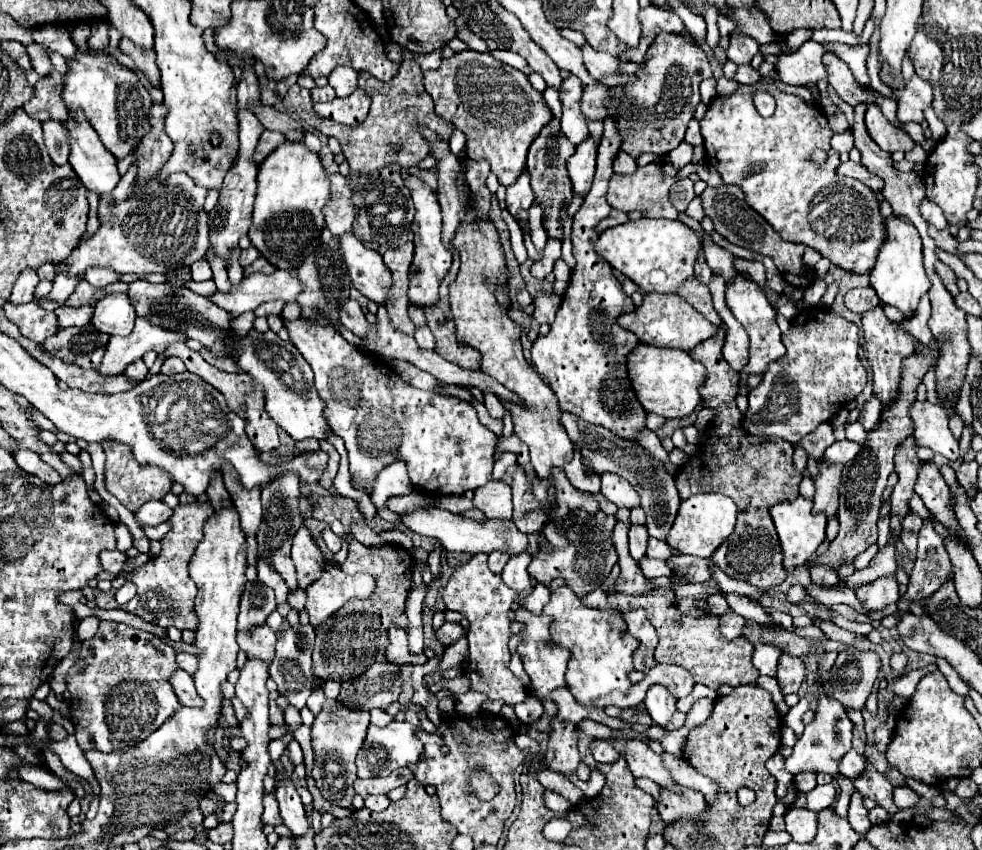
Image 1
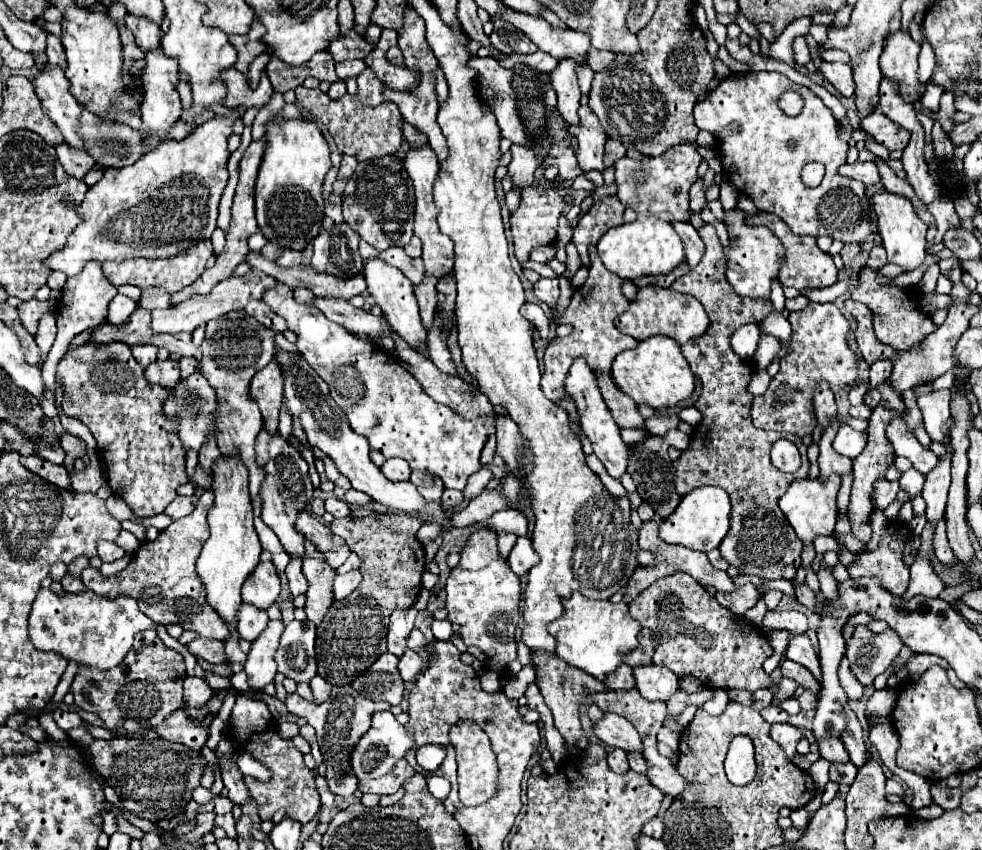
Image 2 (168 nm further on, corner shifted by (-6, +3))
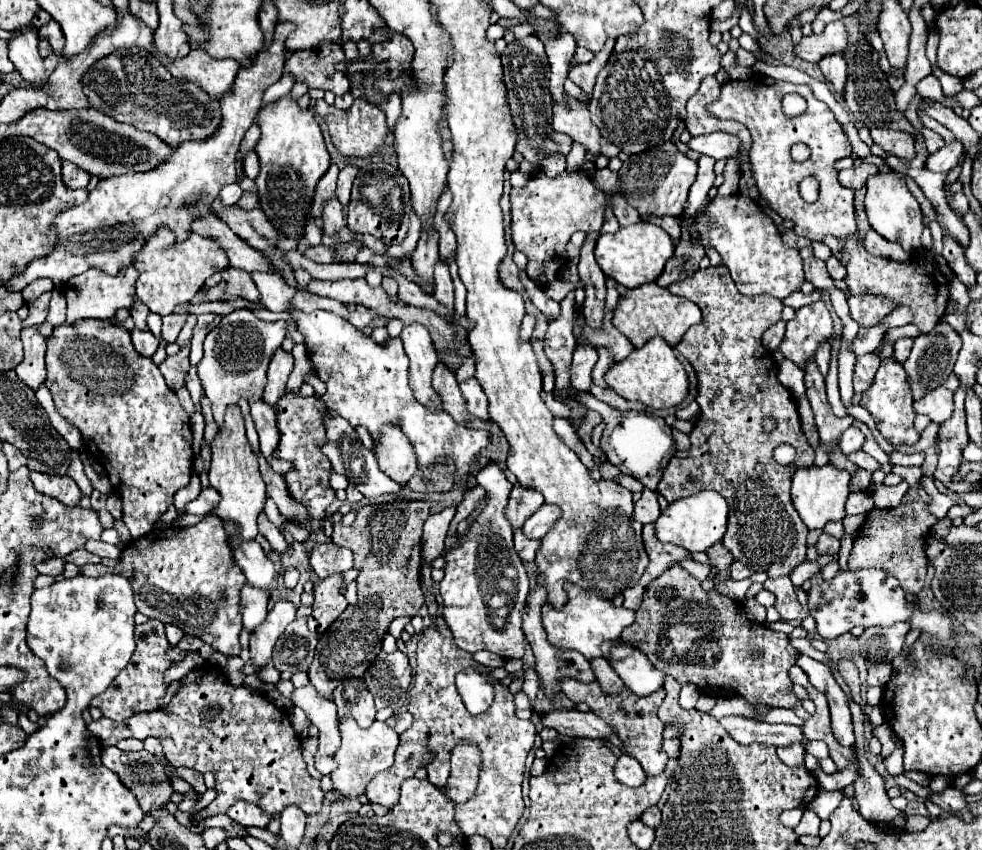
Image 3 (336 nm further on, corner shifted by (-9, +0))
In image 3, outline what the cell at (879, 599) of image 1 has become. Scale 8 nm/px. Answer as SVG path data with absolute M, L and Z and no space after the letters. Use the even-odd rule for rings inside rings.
M921 485L909 487L903 501L893 509L871 509L867 513L867 519L855 537L851 555L849 555L849 569L861 569L861 567L877 567L887 571L889 575L897 577L901 587L913 595L917 595L923 587L925 573L927 573L927 557L925 557L925 541L931 533L931 527L939 521L929 513L929 501L931 497L925 493Z

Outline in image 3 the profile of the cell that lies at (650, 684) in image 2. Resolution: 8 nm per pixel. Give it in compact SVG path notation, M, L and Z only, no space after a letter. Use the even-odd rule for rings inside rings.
M615 645L609 655L609 665L621 677L625 687L629 687L637 695L651 695L653 691L663 687L665 673L657 671L635 647Z

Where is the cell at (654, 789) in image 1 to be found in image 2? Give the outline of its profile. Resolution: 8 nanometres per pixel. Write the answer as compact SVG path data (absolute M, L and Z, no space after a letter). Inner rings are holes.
M632 752L628 753L627 757L631 770L646 775L648 767L642 754L638 752Z

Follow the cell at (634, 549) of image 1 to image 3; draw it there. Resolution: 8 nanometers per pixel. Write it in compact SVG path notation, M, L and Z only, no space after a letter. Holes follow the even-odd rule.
M645 487L641 499L635 503L633 519L637 519L639 523L655 523L659 515L661 515L661 509L657 505L657 493Z

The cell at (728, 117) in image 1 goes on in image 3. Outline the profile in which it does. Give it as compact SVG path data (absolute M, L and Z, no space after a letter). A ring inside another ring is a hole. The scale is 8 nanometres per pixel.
M755 75L747 81L727 81L721 85L721 97L709 107L709 111L721 119L739 121L749 129L753 137L749 159L759 195L771 203L771 209L781 219L795 223L797 235L811 241L821 241L825 235L839 239L855 235L853 191L841 187L835 173L835 161L851 155L851 143L831 109L813 95L809 85L783 83L765 75ZM787 93L799 93L807 101L807 111L799 117L787 117L781 109L781 99ZM795 143L805 143L811 149L811 157L805 163L791 159L791 147ZM809 175L819 181L819 199L815 203L803 201L799 195L799 183Z

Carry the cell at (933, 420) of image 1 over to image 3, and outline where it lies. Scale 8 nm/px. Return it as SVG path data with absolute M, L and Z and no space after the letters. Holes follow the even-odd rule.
M939 385L937 389L929 391L925 397L921 397L919 401L913 403L913 409L917 413L925 413L929 415L929 419L933 423L945 423L951 413L953 413L953 393L949 389L945 389L943 385Z

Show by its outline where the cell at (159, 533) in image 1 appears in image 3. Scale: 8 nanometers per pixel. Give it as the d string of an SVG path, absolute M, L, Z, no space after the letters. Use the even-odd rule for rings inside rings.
M81 319L77 323L61 323L61 325L53 327L53 335L47 339L47 357L45 359L47 359L47 381L45 381L45 385L47 385L47 389L53 395L53 401L55 401L55 407L59 411L59 415L65 417L69 423L73 423L81 431L81 437L83 437L83 443L85 443L87 451L91 453L91 457L95 457L97 463L103 465L111 485L115 487L115 491L119 493L119 497L123 501L123 523L129 527L131 537L139 539L139 537L147 535L153 529L153 525L161 519L161 515L167 511L167 507L173 503L173 495L181 487L185 487L189 483L189 479L191 479L193 451L191 451L189 415L181 407L177 395L167 387L159 367L149 357L137 355L137 351L133 351L133 345L131 345L131 339L129 339L129 331L125 327L121 327L121 325L111 323L109 319L107 321L101 321L101 319Z

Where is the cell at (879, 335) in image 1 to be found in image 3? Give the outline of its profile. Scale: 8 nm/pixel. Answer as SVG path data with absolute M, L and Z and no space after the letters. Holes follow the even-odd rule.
M845 239L845 249L839 257L843 267L847 269L845 283L851 289L851 295L859 293L873 293L873 295L887 295L891 297L897 307L907 305L915 313L915 325L921 329L921 333L929 333L931 327L939 323L939 319L945 315L947 301L949 301L949 281L939 271L937 265L931 265L927 261L925 253L917 253L911 257L911 263L899 263L887 257L875 257L865 251L863 243L857 239Z

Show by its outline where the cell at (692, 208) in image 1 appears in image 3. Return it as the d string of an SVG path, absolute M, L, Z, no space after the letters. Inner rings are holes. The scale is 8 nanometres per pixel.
M725 265L699 269L695 275L675 281L667 287L673 295L681 295L699 305L703 319L693 325L683 339L677 343L677 351L693 365L697 375L697 403L701 407L701 419L695 423L689 433L691 449L687 459L671 459L669 467L663 471L663 479L659 483L659 493L665 495L667 501L677 501L681 497L693 495L695 491L714 490L725 497L729 505L729 523L723 535L723 545L731 551L731 555L747 565L753 571L765 571L769 577L789 575L799 563L805 561L807 551L807 527L801 521L799 513L793 507L789 489L795 465L811 467L815 459L813 447L807 443L801 433L801 421L797 413L797 405L789 389L785 389L777 379L777 361L769 349L761 345L761 335L781 321L783 305L777 297L761 295L761 297L745 297L737 291L729 271ZM765 419L775 419L775 429L771 433L763 431ZM781 443L791 445L797 451L795 463L779 465L773 459L773 449Z

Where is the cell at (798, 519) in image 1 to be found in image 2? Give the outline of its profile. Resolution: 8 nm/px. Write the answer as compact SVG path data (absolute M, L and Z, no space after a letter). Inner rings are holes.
M830 476L830 480L822 482L822 480L798 480L792 482L790 488L786 490L786 494L780 498L780 510L784 512L786 520L790 522L790 526L794 528L796 536L804 542L804 544L812 544L816 536L830 536L834 532L834 524L836 524L836 516L838 516L838 508L836 508L836 494L840 490L840 480L838 476Z

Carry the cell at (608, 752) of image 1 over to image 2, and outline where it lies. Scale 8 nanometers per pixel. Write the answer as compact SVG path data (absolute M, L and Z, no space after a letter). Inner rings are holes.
M614 748L614 750L608 754L608 766L610 766L616 774L624 774L624 772L628 772L630 766L628 766L626 752L622 752L620 748Z

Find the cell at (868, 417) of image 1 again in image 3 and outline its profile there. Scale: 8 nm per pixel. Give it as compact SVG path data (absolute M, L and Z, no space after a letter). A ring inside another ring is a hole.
M909 337L895 341L895 359L897 359L899 363L903 363L903 361L909 357L911 345L913 345L913 339L909 339Z

